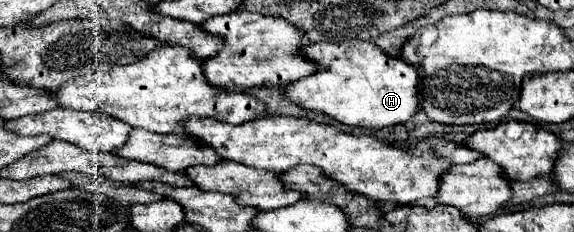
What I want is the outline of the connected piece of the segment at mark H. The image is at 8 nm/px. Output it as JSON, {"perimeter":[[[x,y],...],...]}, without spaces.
{"perimeter":[[[356,38],[344,40],[344,42],[316,42],[316,44],[302,46],[300,56],[304,56],[306,60],[312,60],[314,64],[324,66],[324,70],[284,86],[284,98],[304,110],[330,116],[332,120],[346,126],[360,126],[360,128],[372,128],[372,130],[402,124],[408,118],[412,118],[412,114],[418,110],[418,90],[416,90],[418,70],[402,62],[400,58],[386,56],[372,42],[364,42]]]}

